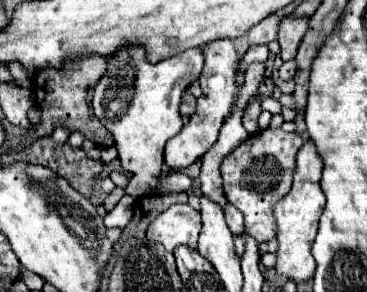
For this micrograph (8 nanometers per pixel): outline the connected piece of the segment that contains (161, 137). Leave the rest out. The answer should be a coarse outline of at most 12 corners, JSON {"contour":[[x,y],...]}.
{"contour":[[201,46],[147,60],[107,56],[91,88],[113,134],[125,192],[155,194],[179,104],[201,76]]}

